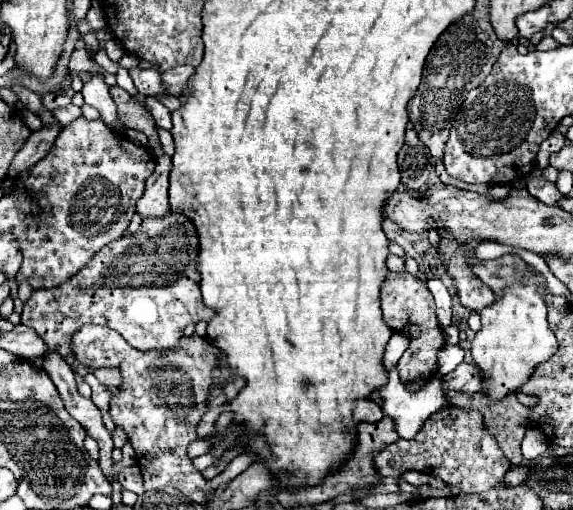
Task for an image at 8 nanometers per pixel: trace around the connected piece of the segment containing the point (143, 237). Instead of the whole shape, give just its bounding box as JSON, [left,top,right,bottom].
[22,213,214,375]

